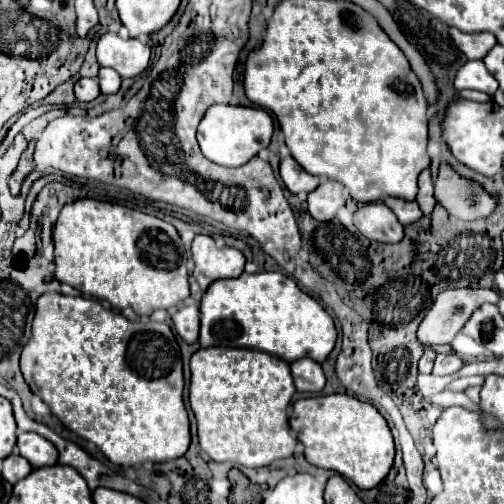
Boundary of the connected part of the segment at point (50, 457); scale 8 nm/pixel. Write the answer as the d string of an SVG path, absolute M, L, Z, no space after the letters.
M21 432L17 436L17 448L31 462L33 468L57 464L55 446L49 440L43 440L43 436L35 432Z

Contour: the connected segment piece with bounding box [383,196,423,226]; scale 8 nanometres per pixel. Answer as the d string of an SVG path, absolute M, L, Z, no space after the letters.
M387 196L387 198L383 198L383 202L395 212L397 220L399 220L403 226L413 224L413 222L417 222L417 220L423 216L423 212L421 212L421 208L419 208L419 204L417 204L415 200L403 200L403 198Z

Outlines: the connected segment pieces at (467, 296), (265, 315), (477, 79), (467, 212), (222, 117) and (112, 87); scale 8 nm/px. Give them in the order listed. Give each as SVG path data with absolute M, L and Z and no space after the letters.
M457 288L443 290L432 302L431 308L428 308L423 322L419 324L417 337L423 345L423 356L418 363L418 370L421 374L431 374L433 360L435 360L435 350L431 350L432 345L450 344L459 331L465 326L465 323L471 317L471 312L479 308L485 302L495 304L497 302L497 292L493 288Z
M279 272L247 274L239 278L215 280L201 298L201 348L209 346L239 346L255 348L285 362L295 362L303 356L323 362L335 346L337 330L333 318L323 306L305 294L293 278Z
M473 60L463 64L463 68L459 68L459 72L455 74L455 90L461 92L463 88L481 90L493 96L499 86L497 86L497 80L487 72L483 60Z
M441 162L435 182L435 198L447 208L449 214L463 220L487 218L497 206L497 200L491 194L487 194L479 184L461 178L445 162Z
M229 104L211 106L197 128L197 142L201 146L201 152L205 154L205 158L221 166L247 164L261 148L269 146L271 136L273 136L271 116L263 108L255 106L229 106Z
M101 68L99 70L99 84L101 84L103 94L115 94L121 86L121 76L111 68Z

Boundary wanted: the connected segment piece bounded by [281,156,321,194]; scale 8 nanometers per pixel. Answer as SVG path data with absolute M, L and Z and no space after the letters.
M291 156L281 160L281 178L283 178L285 186L289 188L289 192L293 192L293 194L311 192L321 184L319 176L307 174Z

